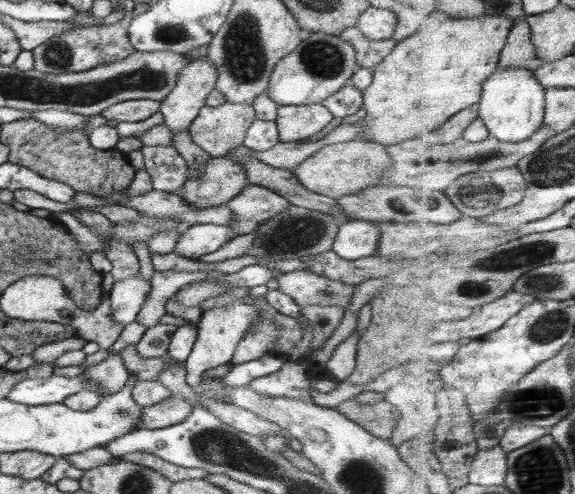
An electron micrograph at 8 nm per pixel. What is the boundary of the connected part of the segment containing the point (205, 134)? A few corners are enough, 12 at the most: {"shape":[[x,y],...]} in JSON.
{"shape":[[204,104],[187,130],[211,157],[243,144],[255,119],[248,104]]}

